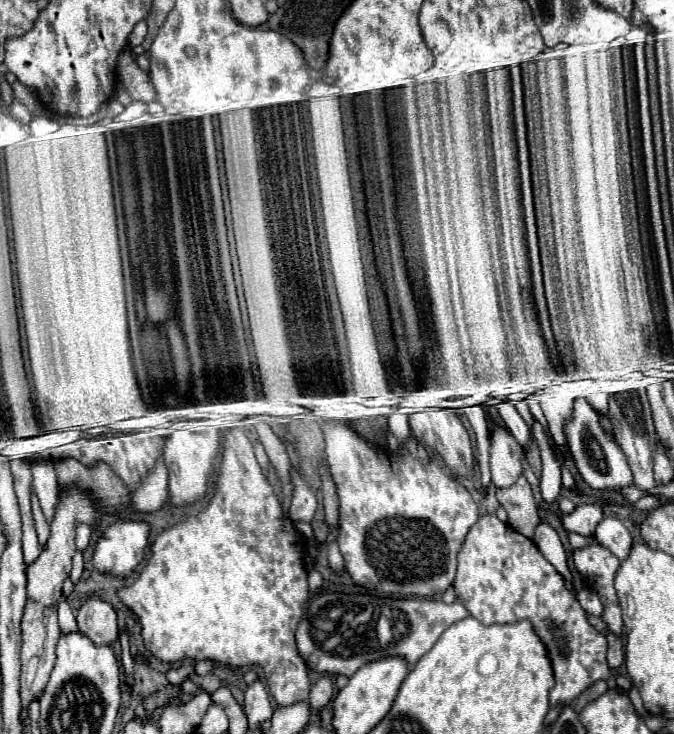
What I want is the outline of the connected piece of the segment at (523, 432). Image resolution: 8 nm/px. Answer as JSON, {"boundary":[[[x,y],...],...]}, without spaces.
{"boundary":[[[500,403],[500,405],[496,405],[496,407],[498,407],[500,415],[502,415],[504,425],[512,431],[512,435],[516,435],[516,439],[520,441],[522,447],[528,447],[530,441],[532,441],[532,439],[530,439],[530,429],[528,429],[526,421],[520,417],[520,413],[516,411],[516,407],[510,405],[510,403]]]}

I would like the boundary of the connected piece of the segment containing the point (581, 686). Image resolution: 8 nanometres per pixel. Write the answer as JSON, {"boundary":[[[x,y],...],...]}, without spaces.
{"boundary":[[[482,515],[476,525],[466,535],[462,549],[458,551],[458,573],[454,579],[456,599],[464,603],[474,619],[482,625],[494,623],[516,623],[528,619],[534,627],[534,633],[546,645],[548,659],[552,663],[552,673],[556,685],[550,691],[550,703],[572,703],[586,687],[600,679],[608,679],[610,667],[606,663],[606,637],[604,633],[596,631],[588,619],[586,611],[580,607],[576,595],[566,589],[564,577],[546,561],[546,557],[538,551],[532,539],[524,537],[508,523],[502,523],[496,515]]]}

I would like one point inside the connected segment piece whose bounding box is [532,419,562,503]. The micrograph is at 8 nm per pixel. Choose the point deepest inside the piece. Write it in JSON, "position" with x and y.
{"position":[551,481]}

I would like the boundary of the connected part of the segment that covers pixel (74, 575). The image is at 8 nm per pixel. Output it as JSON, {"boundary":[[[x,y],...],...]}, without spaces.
{"boundary":[[[77,551],[73,557],[72,569],[69,578],[74,584],[77,584],[84,571],[83,556],[81,551]]]}

